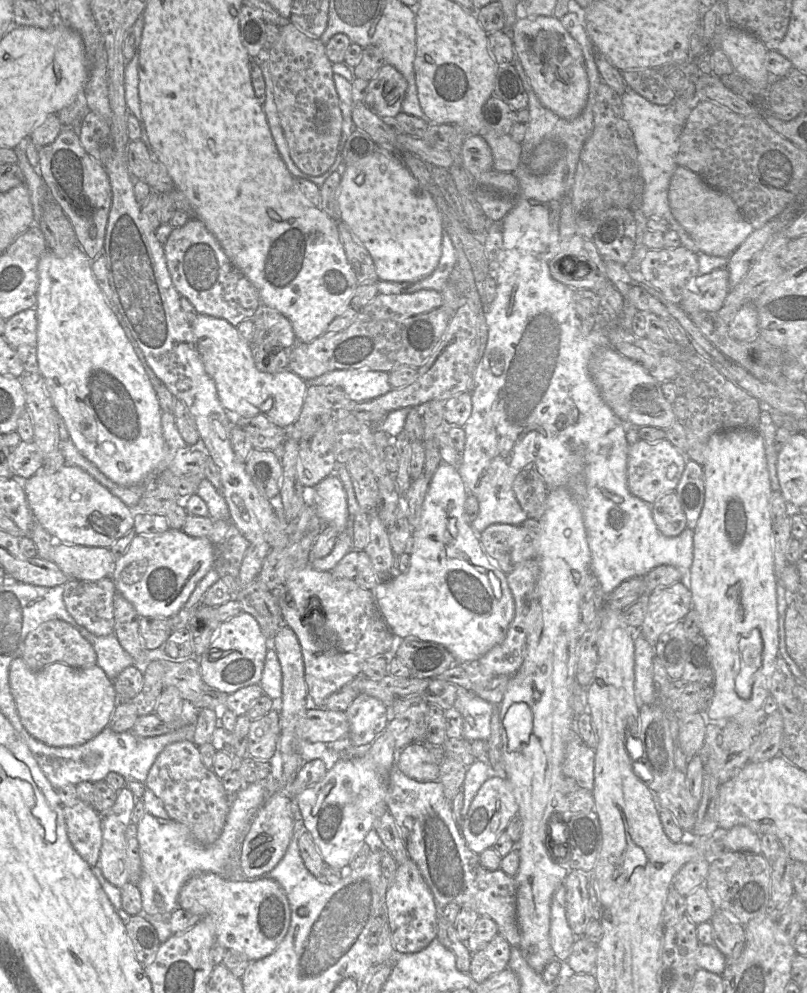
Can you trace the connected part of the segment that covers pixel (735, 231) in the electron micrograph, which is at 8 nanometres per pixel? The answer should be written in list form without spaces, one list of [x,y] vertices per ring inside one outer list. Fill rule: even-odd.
[[[684,166],[675,169],[668,190],[671,213],[686,230],[700,252],[715,257],[730,257],[753,232],[734,200],[711,186]]]

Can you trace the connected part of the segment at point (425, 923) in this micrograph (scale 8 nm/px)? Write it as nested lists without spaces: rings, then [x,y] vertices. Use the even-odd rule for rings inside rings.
[[[412,859],[398,865],[395,879],[389,884],[386,897],[386,920],[393,946],[398,953],[416,953],[437,937],[440,906]]]

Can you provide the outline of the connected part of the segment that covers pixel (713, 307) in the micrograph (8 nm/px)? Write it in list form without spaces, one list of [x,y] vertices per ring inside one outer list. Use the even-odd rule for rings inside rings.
[[[727,268],[715,269],[691,279],[683,291],[679,305],[687,314],[699,311],[717,312],[730,290]]]

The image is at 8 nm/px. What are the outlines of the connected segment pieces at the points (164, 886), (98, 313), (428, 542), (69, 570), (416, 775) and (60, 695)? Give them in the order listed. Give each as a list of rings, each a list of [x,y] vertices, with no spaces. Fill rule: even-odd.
[[[270,775],[240,789],[231,799],[219,838],[211,845],[198,843],[184,824],[169,817],[162,801],[151,790],[145,789],[142,797],[144,814],[137,824],[137,838],[142,864],[142,875],[137,885],[142,899],[141,915],[154,926],[161,943],[166,942],[172,935],[169,916],[179,907],[180,890],[190,878],[201,873],[211,872],[227,875],[227,878],[242,879],[239,858],[241,845],[249,826],[267,797],[275,792],[284,791],[283,789],[284,785],[277,783]],[[155,894],[163,896],[163,907],[157,907],[154,903]]]
[[[77,245],[64,258],[47,250],[41,256],[37,268],[35,310],[38,367],[45,380],[46,391],[58,415],[63,419],[70,439],[107,478],[124,487],[139,484],[166,468],[179,474],[202,475],[208,454],[201,440],[177,452],[173,452],[166,444],[162,433],[162,410],[156,391],[113,311],[107,305],[93,275],[91,262]],[[105,441],[114,444],[114,454],[107,455],[103,452],[101,445]]]
[[[441,463],[431,477],[427,490],[419,524],[412,532],[412,546],[409,548],[410,568],[405,573],[391,577],[387,581],[380,581],[372,590],[381,616],[397,639],[416,638],[421,641],[435,642],[444,646],[452,653],[457,662],[478,661],[495,645],[501,643],[507,633],[508,627],[515,615],[515,602],[507,582],[507,575],[503,573],[486,555],[479,540],[479,534],[468,521],[465,513],[465,502],[469,491],[459,474],[458,468],[449,464]]]
[[[60,543],[53,549],[52,561],[69,579],[98,581],[112,576],[116,560],[108,548]]]
[[[413,742],[399,750],[396,766],[408,777],[420,782],[435,781],[440,766],[435,762],[429,745]]]
[[[21,657],[15,658],[9,667],[9,683],[18,715],[25,730],[35,740],[53,747],[79,746],[93,739],[108,727],[118,703],[112,680],[98,666],[74,668],[65,663],[52,663],[40,670],[31,670]]]

